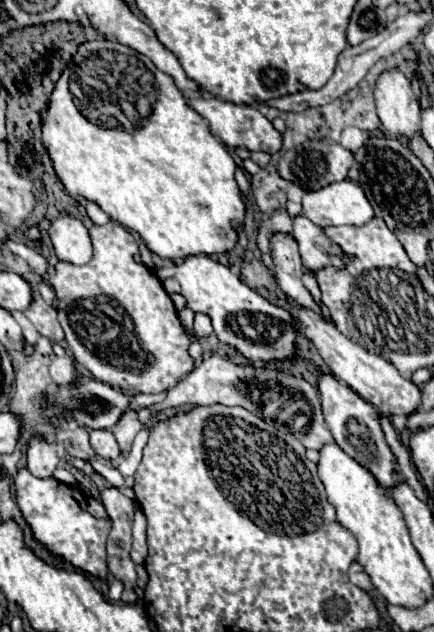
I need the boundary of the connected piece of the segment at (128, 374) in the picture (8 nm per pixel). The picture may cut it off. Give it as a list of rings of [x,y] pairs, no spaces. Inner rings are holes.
[[[111,220],[105,226],[91,226],[89,234],[95,244],[91,262],[87,262],[85,266],[75,266],[71,262],[59,260],[55,264],[57,274],[51,284],[57,292],[57,308],[77,310],[79,300],[107,296],[115,300],[131,318],[133,332],[115,332],[113,336],[107,336],[107,344],[113,346],[101,346],[97,336],[91,336],[93,340],[83,340],[77,332],[65,332],[75,360],[83,364],[97,380],[119,386],[127,392],[161,392],[173,388],[183,376],[193,370],[195,360],[187,352],[187,346],[193,338],[185,334],[169,294],[165,292],[161,280],[153,270],[133,260],[133,256],[137,254],[137,242],[133,234],[121,224]],[[125,338],[129,338],[129,362],[125,362],[125,356],[117,358],[117,352],[113,352],[113,348],[121,348]]]

